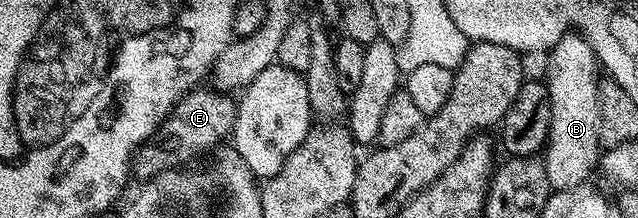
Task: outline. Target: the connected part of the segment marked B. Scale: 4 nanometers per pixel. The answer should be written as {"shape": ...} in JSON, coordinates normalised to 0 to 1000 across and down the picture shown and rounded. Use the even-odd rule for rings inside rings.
{"shape":[[[893,151],[886,161],[859,239],[861,349],[851,376],[861,404],[864,482],[864,573],[861,651],[854,665],[851,743],[857,775],[857,830],[862,862],[887,876],[909,858],[928,784],[934,789],[945,679],[939,647],[939,294],[936,252],[923,193],[912,161]]]}

